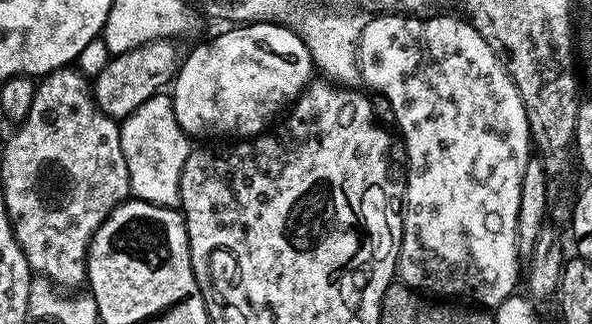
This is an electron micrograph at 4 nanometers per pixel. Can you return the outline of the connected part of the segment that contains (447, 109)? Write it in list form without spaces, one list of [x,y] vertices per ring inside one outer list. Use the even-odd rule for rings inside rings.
[[[374,16],[378,18],[370,18],[366,27],[362,30],[360,36],[360,44],[358,45],[358,67],[362,73],[362,81],[368,87],[371,86],[378,94],[386,97],[386,102],[390,105],[390,110],[394,113],[394,118],[398,121],[398,126],[402,129],[402,138],[406,141],[406,178],[404,177],[404,213],[402,216],[402,243],[400,244],[400,252],[398,253],[398,268],[396,271],[397,281],[409,286],[423,295],[439,294],[442,300],[452,300],[448,298],[467,298],[467,303],[473,304],[478,308],[497,308],[505,298],[515,293],[517,284],[520,282],[520,270],[518,274],[518,261],[520,255],[518,252],[518,213],[520,212],[520,180],[524,180],[524,168],[532,161],[532,139],[530,137],[530,125],[528,124],[528,116],[526,109],[522,103],[520,92],[516,88],[516,84],[512,81],[502,61],[494,55],[492,48],[484,40],[484,36],[480,36],[480,32],[476,32],[476,28],[469,24],[463,26],[437,26],[434,22],[413,22],[410,16]]]

